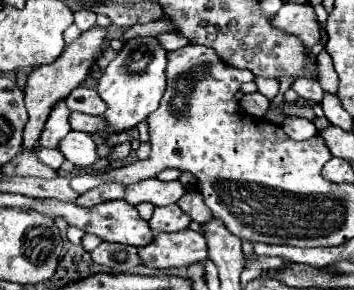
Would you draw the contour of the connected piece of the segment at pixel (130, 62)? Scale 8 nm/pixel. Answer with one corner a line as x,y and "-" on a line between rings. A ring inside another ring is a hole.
137,38
123,46
123,50
109,62
103,74
97,80
97,94
107,104
107,112
103,114
107,126
95,132
93,140
99,152
99,158
111,158
113,146
107,144
111,134
121,134
135,128
141,120
145,120
157,106
165,92
165,68
167,68
167,52
157,44
155,38

